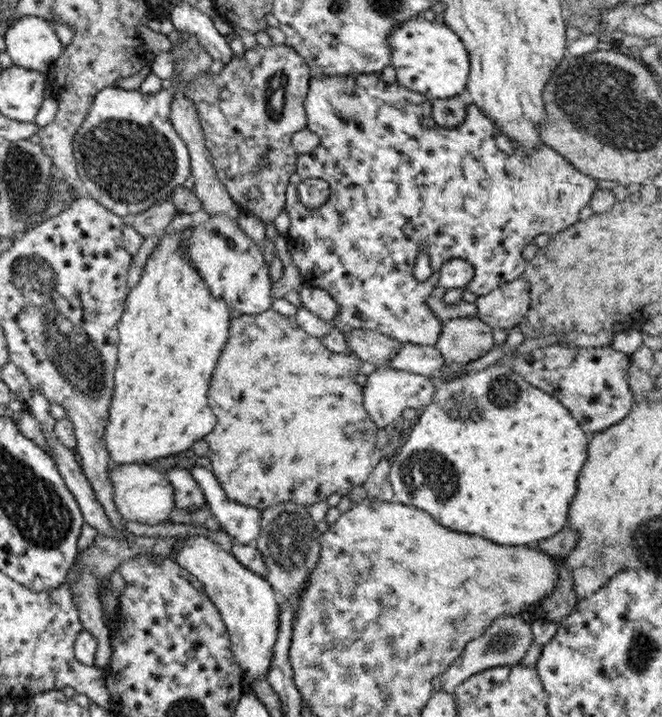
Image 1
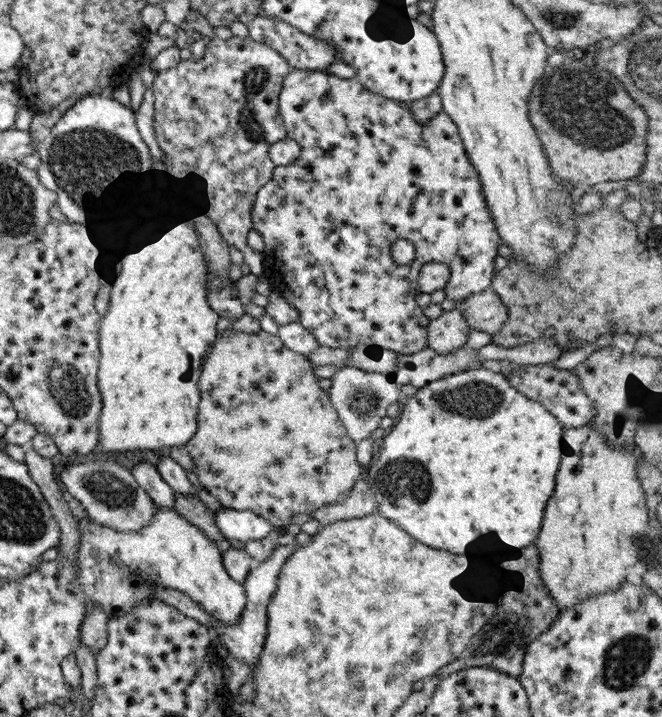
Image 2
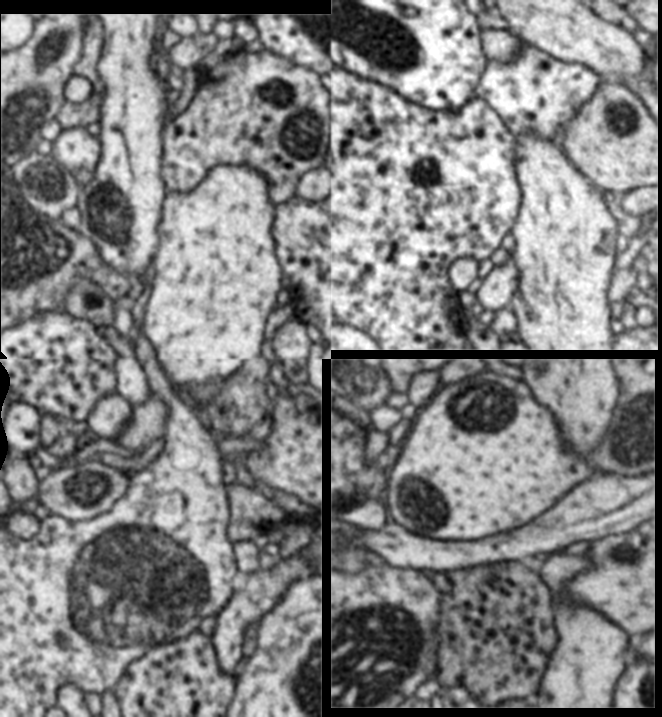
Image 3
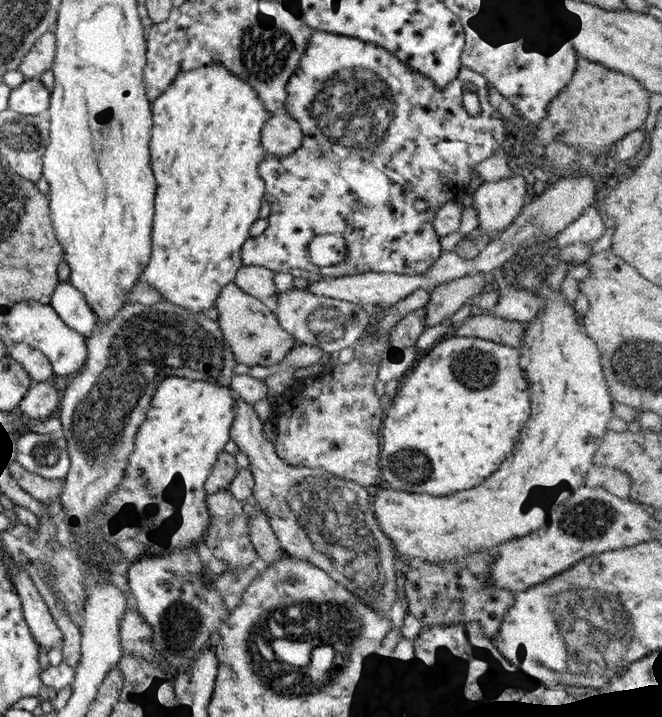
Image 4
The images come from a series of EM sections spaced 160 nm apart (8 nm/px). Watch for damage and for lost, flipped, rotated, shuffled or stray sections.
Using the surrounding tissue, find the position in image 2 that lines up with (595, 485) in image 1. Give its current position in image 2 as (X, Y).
(573, 487)

